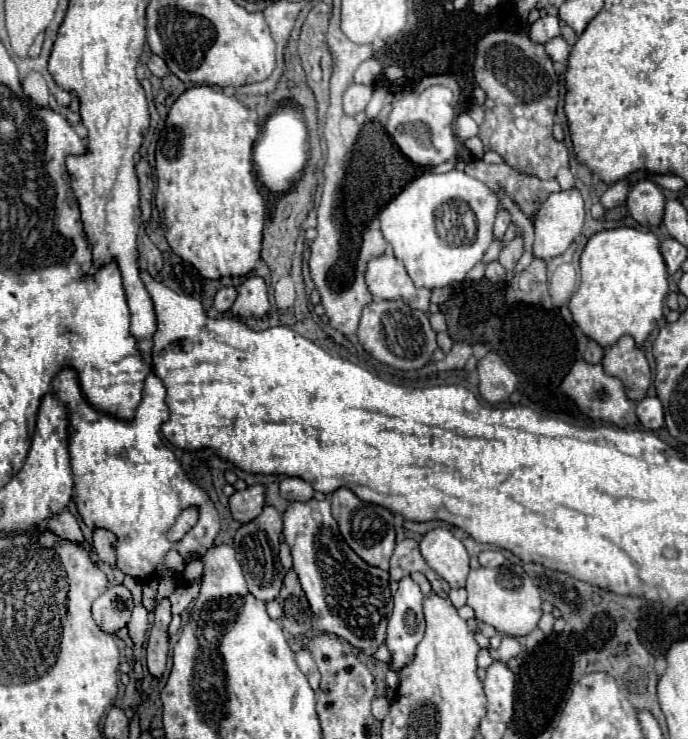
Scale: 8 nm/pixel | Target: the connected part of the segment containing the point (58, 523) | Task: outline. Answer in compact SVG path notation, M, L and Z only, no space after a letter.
M63 511L63 513L55 515L55 517L51 517L47 521L47 525L49 525L49 531L55 533L57 537L67 539L71 543L79 543L79 545L83 543L83 535L81 535L79 523L77 523L77 519L69 511Z

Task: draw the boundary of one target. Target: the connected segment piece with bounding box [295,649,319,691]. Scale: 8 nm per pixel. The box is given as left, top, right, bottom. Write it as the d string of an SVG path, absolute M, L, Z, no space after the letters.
M301 649L299 653L295 653L295 661L297 661L297 667L301 669L301 673L309 679L311 687L315 691L319 691L319 669L317 669L313 655L307 649Z

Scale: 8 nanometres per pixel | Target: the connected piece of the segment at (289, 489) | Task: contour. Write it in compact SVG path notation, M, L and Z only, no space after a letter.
M285 477L281 481L279 489L281 489L281 497L287 499L289 503L293 503L293 501L305 503L305 501L313 499L313 487L299 477Z

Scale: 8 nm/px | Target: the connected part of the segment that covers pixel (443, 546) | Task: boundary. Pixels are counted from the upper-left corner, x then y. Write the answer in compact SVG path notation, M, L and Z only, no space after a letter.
M433 529L421 539L421 555L427 565L451 587L465 587L471 571L465 545L449 529Z

